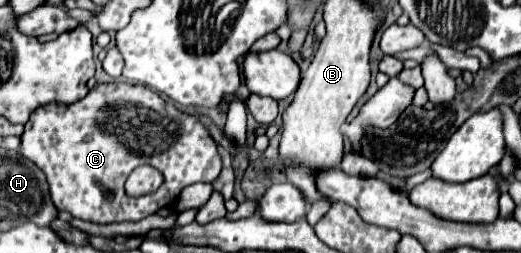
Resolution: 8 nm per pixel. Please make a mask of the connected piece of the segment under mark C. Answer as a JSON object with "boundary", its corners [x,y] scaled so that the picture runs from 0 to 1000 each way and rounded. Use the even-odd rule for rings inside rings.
{"boundary":[[[221,316],[213,332],[186,332],[171,372],[144,403],[144,411],[90,411],[71,435],[63,435],[56,482],[48,490],[48,522],[40,538],[40,609],[56,632],[63,632],[79,672],[86,680],[98,743],[102,806],[140,846],[144,862],[205,885],[205,877],[240,877],[240,870],[271,870],[305,822],[328,814],[344,759],[374,719],[409,719],[424,680],[424,625],[417,601],[413,553],[401,538],[401,522],[390,506],[390,490],[355,443],[344,443],[336,419],[321,411],[301,364]],[[271,648],[286,648],[313,680],[317,719],[301,759],[248,783],[240,767],[240,711]],[[198,735],[213,743],[221,759],[217,798],[205,798],[198,775]]]}

